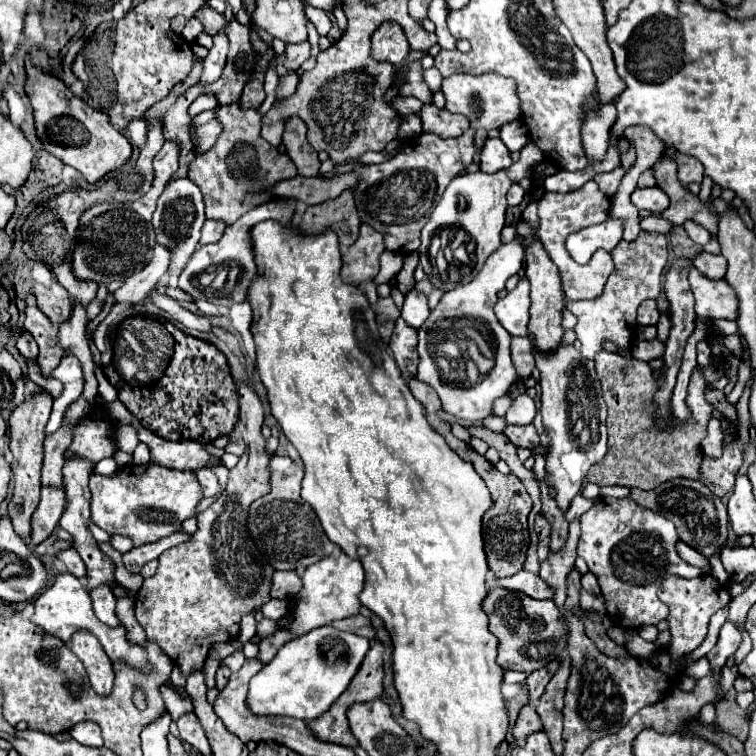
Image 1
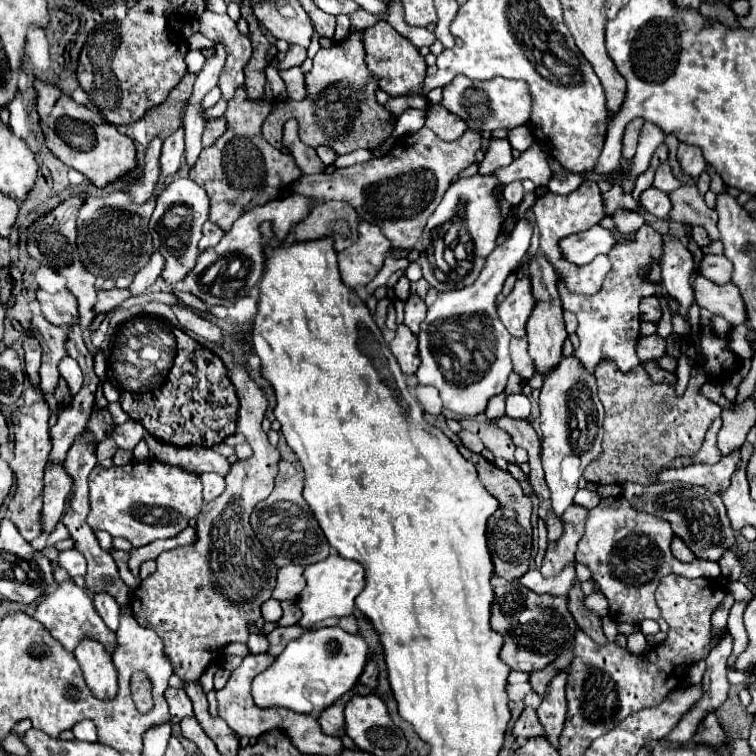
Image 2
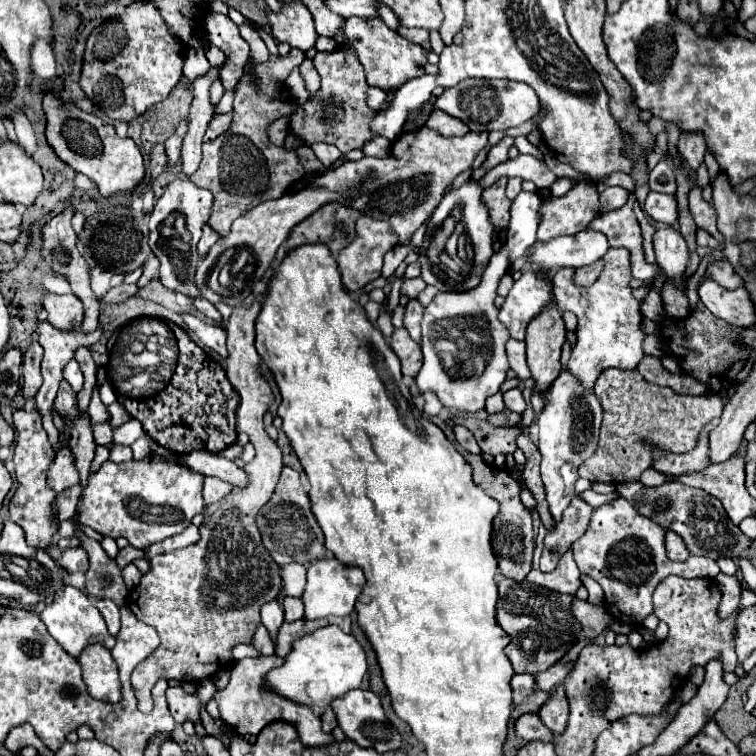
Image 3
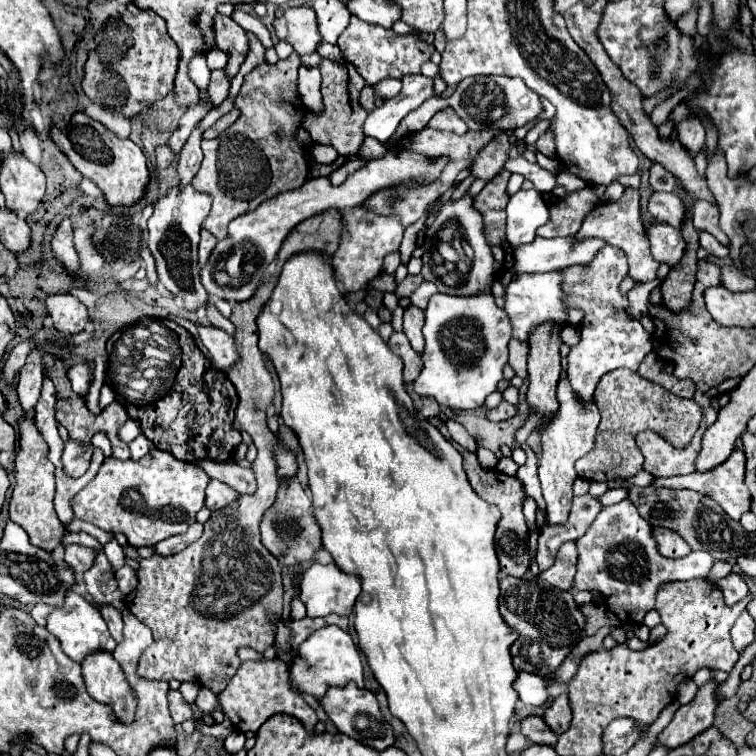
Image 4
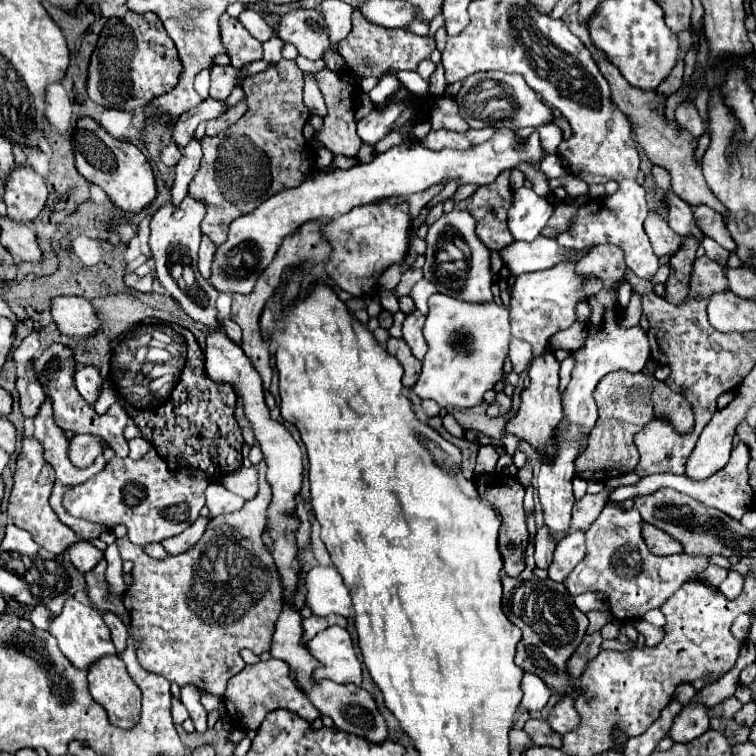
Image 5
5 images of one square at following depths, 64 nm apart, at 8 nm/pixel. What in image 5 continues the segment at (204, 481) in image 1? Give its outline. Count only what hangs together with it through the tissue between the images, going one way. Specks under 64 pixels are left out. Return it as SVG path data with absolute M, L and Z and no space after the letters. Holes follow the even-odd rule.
M212 482L206 488L206 506L208 506L212 516L240 510L242 504L244 504L242 496L234 496L234 492L226 490L220 482Z

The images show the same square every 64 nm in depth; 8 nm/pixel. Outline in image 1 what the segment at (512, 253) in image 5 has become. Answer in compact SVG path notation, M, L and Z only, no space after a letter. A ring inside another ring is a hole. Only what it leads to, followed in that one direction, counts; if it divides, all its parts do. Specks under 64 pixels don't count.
M608 218L602 224L570 234L566 240L566 250L578 264L586 264L598 248L604 248L608 252L614 250L616 244L622 240L622 232L624 232L624 220Z

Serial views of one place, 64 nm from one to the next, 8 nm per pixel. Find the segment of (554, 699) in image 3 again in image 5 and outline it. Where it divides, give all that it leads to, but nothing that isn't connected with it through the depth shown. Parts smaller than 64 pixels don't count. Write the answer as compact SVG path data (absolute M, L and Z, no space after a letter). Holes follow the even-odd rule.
M562 698L556 702L556 706L548 714L548 724L558 734L566 734L576 728L578 724L578 712L574 710L572 698Z

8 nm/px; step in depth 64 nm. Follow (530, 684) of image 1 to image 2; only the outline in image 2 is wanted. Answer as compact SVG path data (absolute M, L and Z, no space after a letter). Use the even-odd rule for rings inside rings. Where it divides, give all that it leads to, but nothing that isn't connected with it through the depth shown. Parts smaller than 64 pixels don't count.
M552 664L546 666L546 668L542 668L542 670L532 672L532 674L530 674L530 686L532 686L532 690L534 690L536 694L544 696L546 688L548 688L548 682L550 682L556 674L558 674L558 668L554 668Z

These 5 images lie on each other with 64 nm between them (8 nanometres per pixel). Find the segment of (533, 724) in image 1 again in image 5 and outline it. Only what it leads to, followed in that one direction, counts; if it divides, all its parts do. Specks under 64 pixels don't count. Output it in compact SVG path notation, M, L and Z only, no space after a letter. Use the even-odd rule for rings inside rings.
M532 718L532 720L528 720L528 722L524 724L524 730L526 730L526 734L532 738L532 742L538 744L538 746L560 748L560 744L562 744L562 736L556 734L556 732L548 726L546 720L536 720L536 718Z

